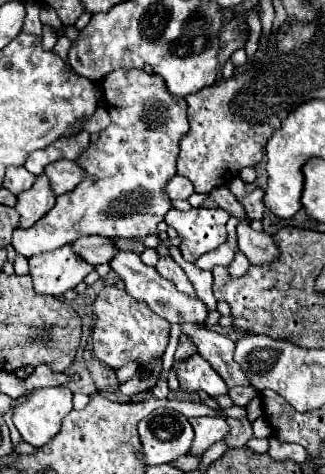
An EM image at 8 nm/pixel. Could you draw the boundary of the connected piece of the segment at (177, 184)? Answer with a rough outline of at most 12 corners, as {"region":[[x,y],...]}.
{"region":[[173,176],[165,188],[171,200],[187,200],[193,184],[183,176]]}

